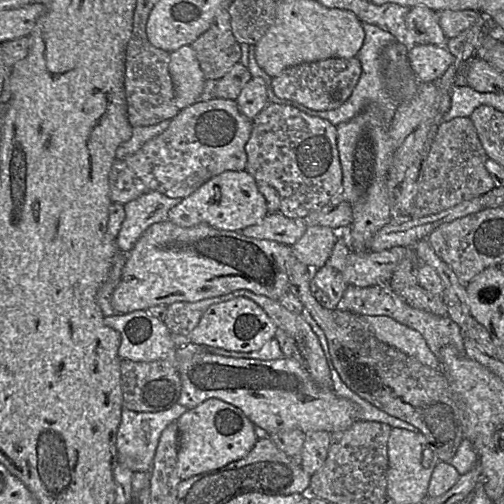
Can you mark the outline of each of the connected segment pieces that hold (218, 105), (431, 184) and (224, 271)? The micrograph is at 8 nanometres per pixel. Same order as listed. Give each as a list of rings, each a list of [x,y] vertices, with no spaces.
[[[235,100],[196,102],[180,110],[162,133],[138,151],[114,161],[109,172],[111,201],[125,204],[149,191],[184,198],[224,171],[245,170],[245,145],[251,131],[252,121],[240,112]]]
[[[456,117],[442,121],[438,126],[426,154],[422,159],[418,193],[411,218],[434,215],[464,201],[479,198],[495,188],[485,168],[488,156],[469,117]]]
[[[168,220],[158,222],[148,227],[133,248],[126,253],[120,280],[111,296],[111,305],[117,313],[130,313],[147,310],[155,305],[195,302],[239,289],[278,300],[287,290],[288,276],[285,264],[291,254],[289,246],[273,240],[248,237],[240,231],[221,230],[205,223],[181,227]]]

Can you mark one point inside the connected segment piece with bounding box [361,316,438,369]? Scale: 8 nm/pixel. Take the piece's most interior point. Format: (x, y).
(385, 329)

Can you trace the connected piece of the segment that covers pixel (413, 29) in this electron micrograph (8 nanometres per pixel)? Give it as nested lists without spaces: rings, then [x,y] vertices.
[[[427,6],[409,8],[405,24],[417,45],[445,45],[448,40],[438,22],[437,12]]]

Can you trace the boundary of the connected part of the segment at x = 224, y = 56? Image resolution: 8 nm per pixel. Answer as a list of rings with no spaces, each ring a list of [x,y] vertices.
[[[227,8],[217,14],[210,27],[190,46],[195,51],[206,80],[219,80],[228,73],[235,64],[240,63],[242,57],[241,45],[233,35],[230,14]]]

